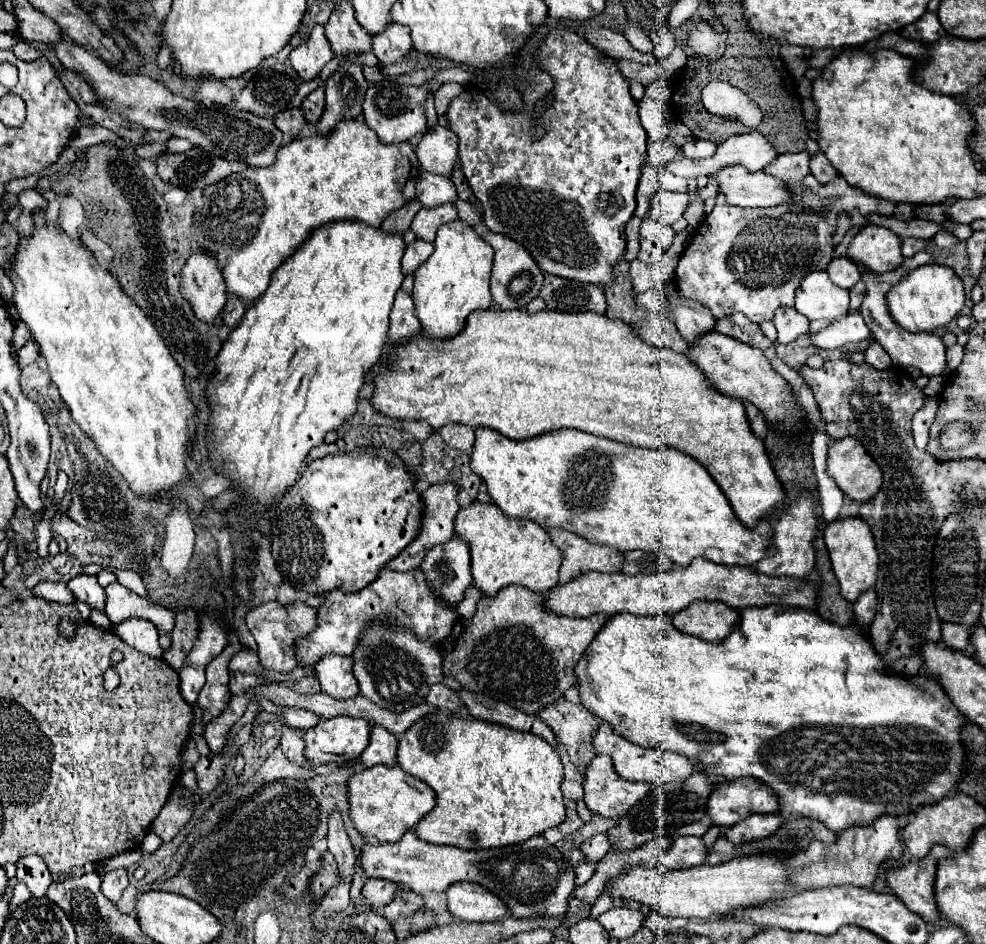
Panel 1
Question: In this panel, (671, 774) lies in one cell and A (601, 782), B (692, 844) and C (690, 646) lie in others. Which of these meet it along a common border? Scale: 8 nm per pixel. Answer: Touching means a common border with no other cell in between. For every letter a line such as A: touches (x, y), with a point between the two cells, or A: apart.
A: touches (619, 774)
B: apart
C: touches (648, 747)

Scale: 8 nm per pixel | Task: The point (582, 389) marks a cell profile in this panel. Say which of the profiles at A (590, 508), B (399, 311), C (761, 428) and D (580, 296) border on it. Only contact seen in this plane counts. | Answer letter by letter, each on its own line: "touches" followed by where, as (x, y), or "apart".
A: touches (636, 446)
B: touches (403, 343)
C: touches (748, 423)
D: touches (575, 312)

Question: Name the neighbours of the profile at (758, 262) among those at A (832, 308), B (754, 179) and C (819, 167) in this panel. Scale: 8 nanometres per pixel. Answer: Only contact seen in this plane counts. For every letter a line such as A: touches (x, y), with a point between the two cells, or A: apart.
A: touches (803, 278)
B: touches (750, 207)
C: touches (820, 182)

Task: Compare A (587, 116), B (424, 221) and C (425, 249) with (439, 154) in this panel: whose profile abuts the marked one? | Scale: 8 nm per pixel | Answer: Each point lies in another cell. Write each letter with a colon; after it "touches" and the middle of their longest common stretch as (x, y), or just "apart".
A: touches (458, 143)
B: apart
C: apart

